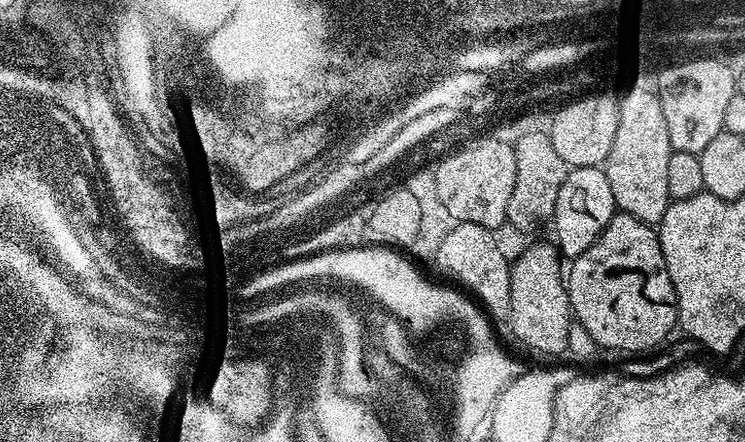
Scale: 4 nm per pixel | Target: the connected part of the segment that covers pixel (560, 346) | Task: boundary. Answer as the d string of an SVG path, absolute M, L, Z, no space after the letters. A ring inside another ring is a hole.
M555 243L536 244L525 250L510 267L510 311L506 323L532 352L556 356L568 352L568 335L574 327L572 307L568 301L566 276L560 272L562 257Z

